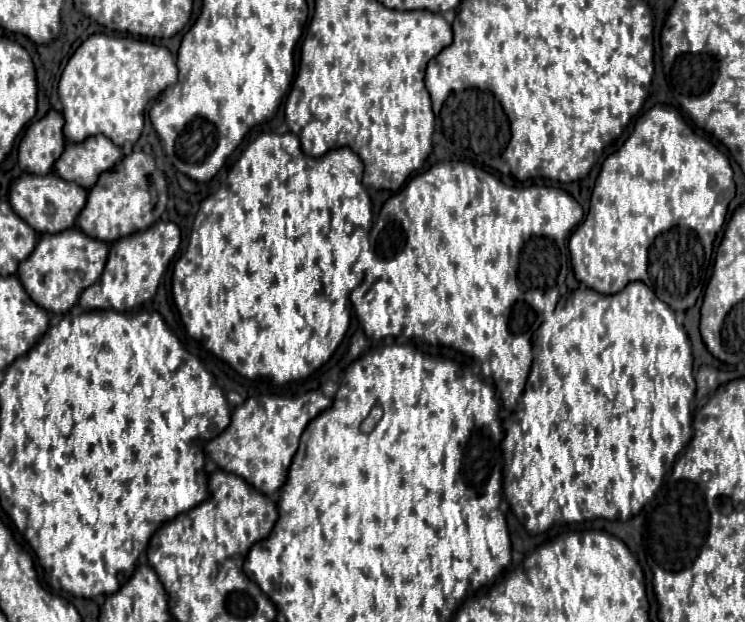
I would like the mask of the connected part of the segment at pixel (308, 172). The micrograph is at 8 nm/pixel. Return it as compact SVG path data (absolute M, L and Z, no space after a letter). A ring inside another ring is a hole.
M261 133L257 139L253 139L239 155L239 159L233 163L227 183L207 197L193 219L189 245L185 253L177 259L173 267L173 299L179 309L181 321L187 327L187 333L199 341L205 349L209 349L219 359L227 361L233 369L237 369L241 375L253 379L253 377L271 377L275 383L289 383L297 379L305 379L313 371L317 371L337 349L341 343L349 319L351 319L351 301L349 293L355 285L363 281L363 273L369 269L373 261L373 251L369 247L369 227L371 227L371 201L369 195L361 183L363 177L363 163L361 159L347 147L343 149L331 149L323 157L309 157L301 151L299 141L293 133L277 135L277 133Z

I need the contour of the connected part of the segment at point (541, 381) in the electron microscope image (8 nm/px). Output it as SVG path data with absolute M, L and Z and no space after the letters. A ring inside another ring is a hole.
M633 281L631 285L623 287L619 293L613 295L603 295L587 287L575 289L567 296L563 309L547 317L543 325L537 329L537 333L533 334L533 365L527 377L527 385L523 389L523 401L515 409L515 413L503 421L503 427L507 429L507 435L503 439L503 459L505 459L503 495L511 505L513 513L521 519L525 529L529 529L531 533L541 533L555 523L579 523L579 521L599 519L599 517L613 519L613 521L627 521L629 517L637 515L639 509L645 503L649 503L657 493L657 489L661 487L661 481L665 473L673 467L677 453L681 453L687 441L691 441L693 431L691 431L689 403L693 395L695 395L695 379L693 379L693 359L691 359L689 339L683 327L677 323L673 309L667 303L659 301L647 285L643 285L641 281Z

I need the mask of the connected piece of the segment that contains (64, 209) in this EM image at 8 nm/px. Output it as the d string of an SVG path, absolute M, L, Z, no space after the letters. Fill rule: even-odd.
M23 173L15 181L11 181L9 203L15 209L15 213L23 217L23 221L31 225L37 233L61 233L75 225L79 211L87 203L87 191L71 181L63 181L55 173L49 175Z

